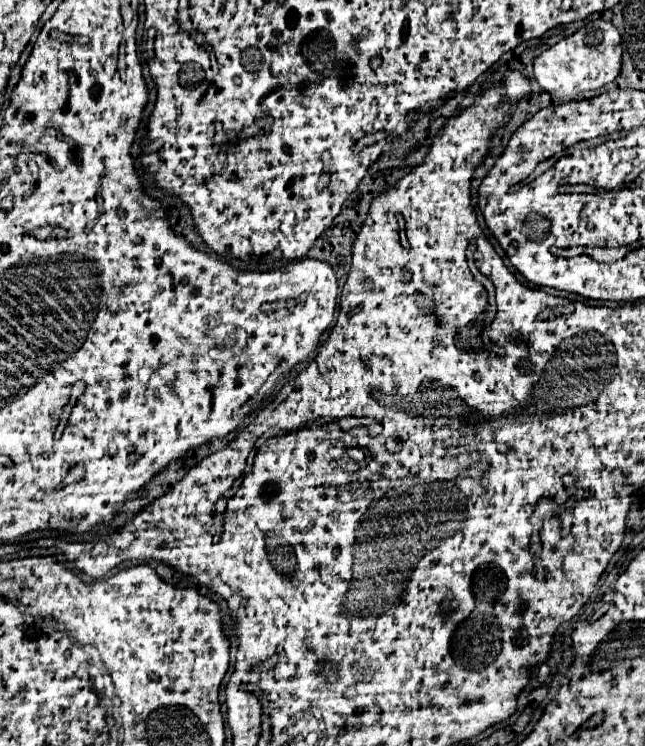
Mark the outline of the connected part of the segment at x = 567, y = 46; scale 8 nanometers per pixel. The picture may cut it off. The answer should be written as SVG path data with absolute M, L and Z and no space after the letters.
M596 19L586 23L574 35L564 37L550 49L546 49L534 61L534 77L536 81L554 97L568 99L570 95L582 91L594 91L608 83L612 83L622 67L622 37L620 31L608 21Z

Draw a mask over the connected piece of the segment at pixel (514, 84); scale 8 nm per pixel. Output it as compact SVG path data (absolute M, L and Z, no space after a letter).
M510 71L510 75L504 79L504 89L512 99L512 103L518 103L522 97L528 97L530 93L530 81L520 71Z

